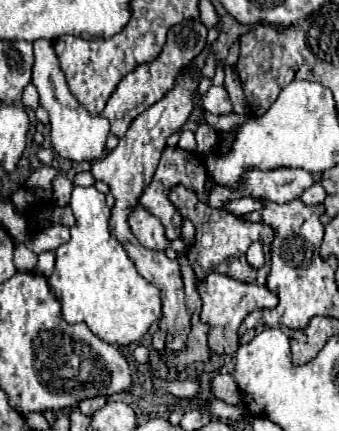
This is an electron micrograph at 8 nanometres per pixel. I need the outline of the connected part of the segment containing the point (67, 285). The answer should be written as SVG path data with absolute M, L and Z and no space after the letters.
M94 185L74 187L70 205L76 217L76 225L70 229L72 239L56 251L56 267L48 279L62 305L62 319L70 325L86 323L94 335L112 345L136 343L162 315L160 289L136 271L124 247L110 235L110 209L104 193Z

